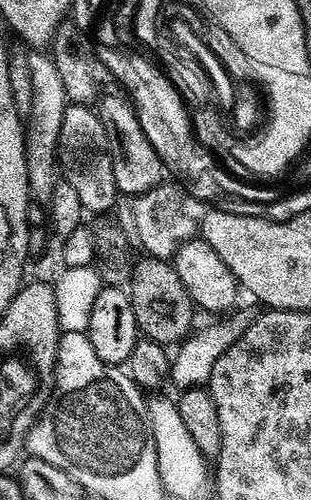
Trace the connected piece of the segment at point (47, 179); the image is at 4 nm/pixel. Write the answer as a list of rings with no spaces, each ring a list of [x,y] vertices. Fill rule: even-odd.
[[[44,52],[29,53],[28,58],[29,68],[32,70],[32,106],[24,122],[25,162],[28,166],[31,199],[37,205],[42,205],[42,208],[48,208],[56,182],[60,179],[57,148],[68,101],[54,60]]]

